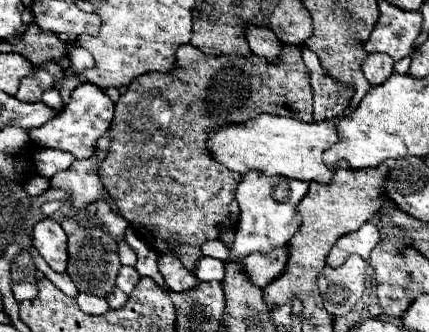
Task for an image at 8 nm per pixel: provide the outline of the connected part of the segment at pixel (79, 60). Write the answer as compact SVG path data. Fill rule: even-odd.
M67 44L67 48L69 48L69 62L71 62L71 66L75 68L75 70L81 70L81 68L91 68L93 66L93 56L87 52L87 50L79 50L79 48L75 48L73 44Z

